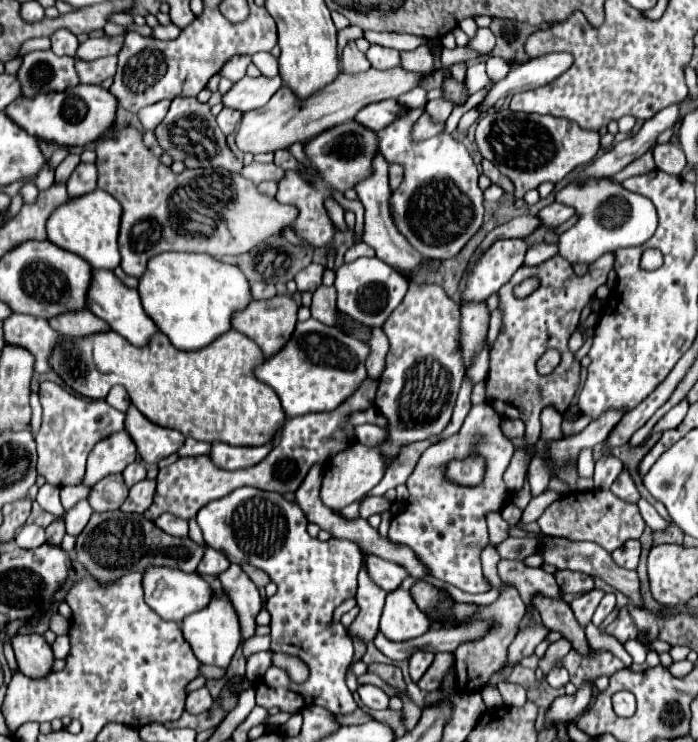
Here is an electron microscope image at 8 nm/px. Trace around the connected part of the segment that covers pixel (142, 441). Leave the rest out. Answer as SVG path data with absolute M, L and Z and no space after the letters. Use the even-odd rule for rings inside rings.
M132 402L126 410L124 430L130 434L134 444L138 444L138 452L146 464L156 464L160 458L174 454L184 442L178 430L162 428L146 420L144 414Z

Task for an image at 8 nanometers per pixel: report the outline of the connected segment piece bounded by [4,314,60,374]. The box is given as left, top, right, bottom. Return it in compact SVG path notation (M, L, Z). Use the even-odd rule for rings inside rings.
M12 314L4 320L4 338L8 344L26 346L36 358L36 374L52 372L48 358L58 346L58 332L42 318L30 318L26 314Z

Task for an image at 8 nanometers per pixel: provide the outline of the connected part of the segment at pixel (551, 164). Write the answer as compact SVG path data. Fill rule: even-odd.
M510 108L488 112L476 126L476 144L480 154L494 162L498 170L508 176L516 186L516 198L522 198L528 190L538 188L542 182L560 182L576 166L588 164L598 148L600 134L582 130L576 122L566 118L554 118L550 114L526 114Z

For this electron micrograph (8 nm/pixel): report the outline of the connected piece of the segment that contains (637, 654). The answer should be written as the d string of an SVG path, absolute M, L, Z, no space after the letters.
M626 640L626 642L624 642L624 648L626 648L626 652L632 656L634 664L642 664L642 662L646 660L646 646L640 644L638 640Z

